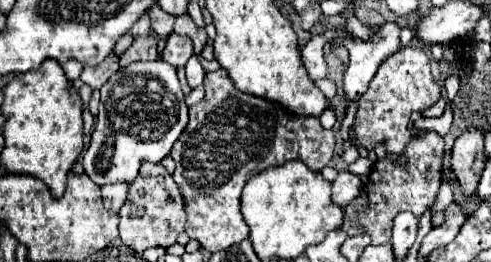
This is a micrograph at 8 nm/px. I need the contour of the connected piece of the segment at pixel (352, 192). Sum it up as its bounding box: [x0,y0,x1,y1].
[332,170,362,208]

